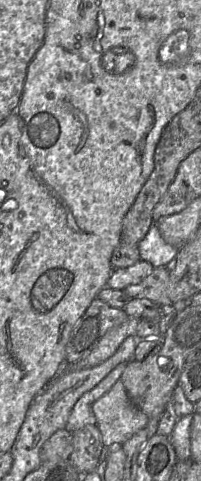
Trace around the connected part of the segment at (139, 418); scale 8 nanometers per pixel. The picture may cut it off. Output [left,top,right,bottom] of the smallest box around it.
[92,380,148,448]

